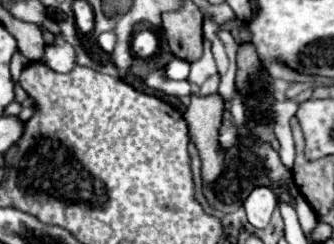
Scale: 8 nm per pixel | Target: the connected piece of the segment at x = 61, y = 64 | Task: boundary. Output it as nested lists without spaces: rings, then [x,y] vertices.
[[[57,41],[45,49],[45,57],[41,61],[45,61],[45,65],[57,73],[69,73],[77,65],[75,57],[75,49],[67,41]]]

